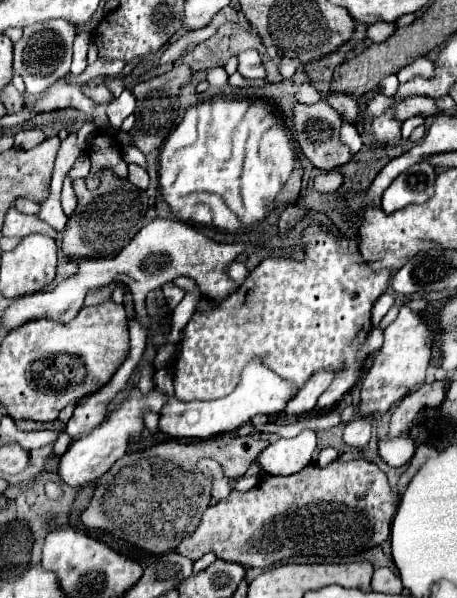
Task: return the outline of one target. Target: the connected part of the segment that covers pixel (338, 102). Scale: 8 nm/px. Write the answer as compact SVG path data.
M330 90L330 92L326 92L326 102L328 102L344 120L348 120L350 124L354 124L356 116L358 116L358 106L356 106L356 102L354 102L352 96L346 96L346 94L342 94L342 92Z

